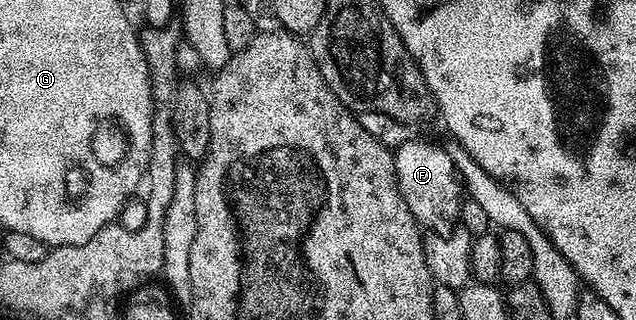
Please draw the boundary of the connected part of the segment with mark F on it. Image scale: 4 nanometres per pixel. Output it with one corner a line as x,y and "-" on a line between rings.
410,137
402,146
395,148
396,183
406,201
411,215
421,228
438,236
449,236
457,226
460,205
464,193
457,170
450,155
441,144

